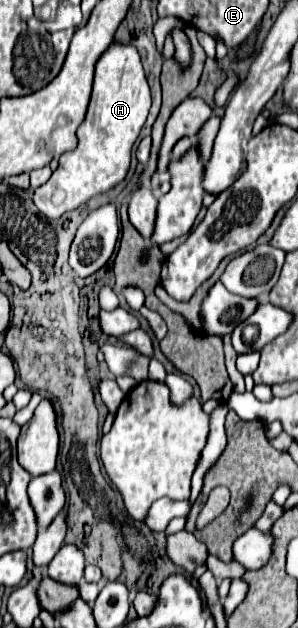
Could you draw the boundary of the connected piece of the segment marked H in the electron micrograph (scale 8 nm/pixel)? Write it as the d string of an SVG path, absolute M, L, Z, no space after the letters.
M112 44L102 58L96 64L96 76L94 76L94 88L92 88L92 98L88 104L88 112L84 122L80 124L80 128L76 130L78 136L78 144L74 150L64 152L58 160L58 168L52 172L50 180L34 190L34 206L38 208L38 214L42 218L60 218L64 212L70 212L82 204L86 204L92 196L102 194L110 188L114 188L128 172L130 168L130 154L132 154L132 146L140 134L140 128L146 122L150 110L150 88L142 70L142 62L140 62L140 54L134 46L124 46L124 44Z

